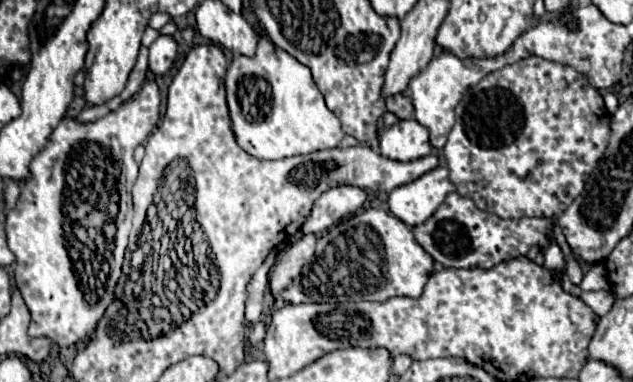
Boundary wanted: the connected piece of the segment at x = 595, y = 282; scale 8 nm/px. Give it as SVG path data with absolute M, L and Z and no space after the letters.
M600 263L590 265L588 271L586 271L586 275L584 275L584 279L582 279L582 283L580 283L580 289L584 289L584 291L610 291L611 285L607 274L605 265L600 265Z

